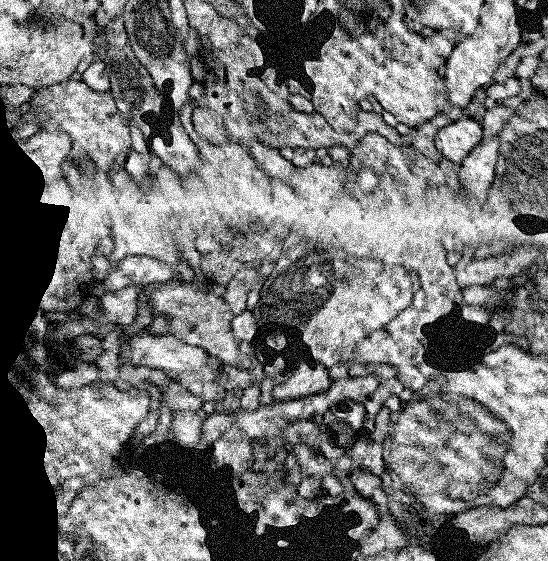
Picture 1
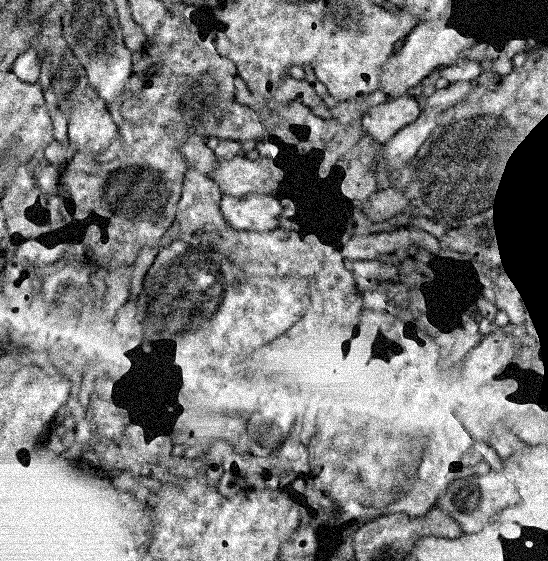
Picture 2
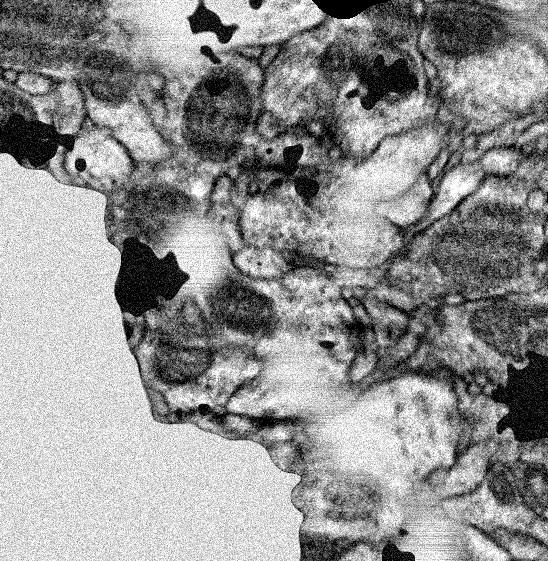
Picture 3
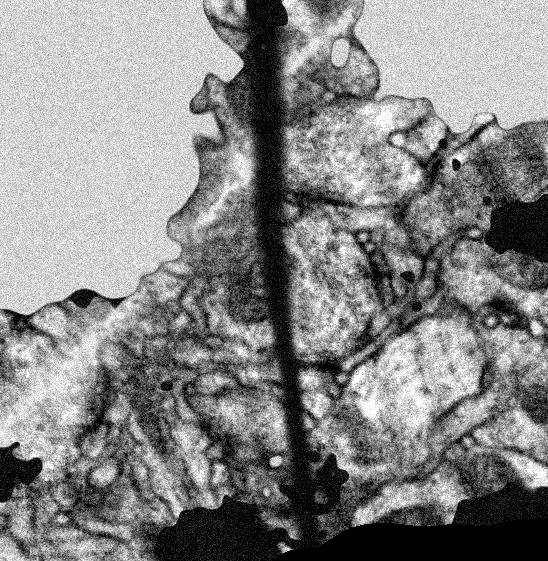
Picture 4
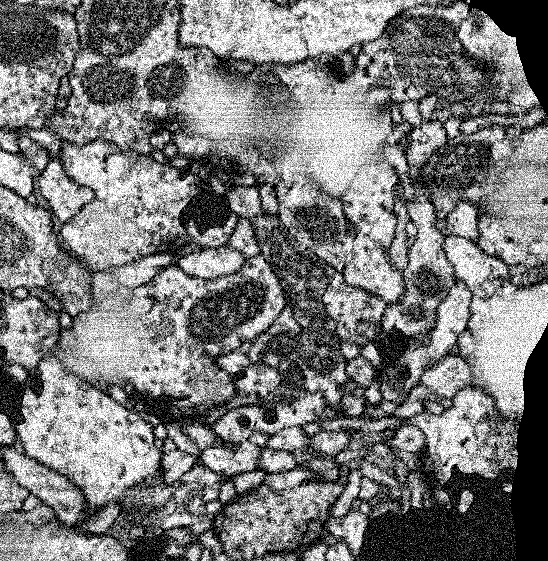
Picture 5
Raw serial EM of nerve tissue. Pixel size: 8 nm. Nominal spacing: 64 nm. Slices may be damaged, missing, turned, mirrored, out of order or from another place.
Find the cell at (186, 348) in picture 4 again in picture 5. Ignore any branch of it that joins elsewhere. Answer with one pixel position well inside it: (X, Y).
(327, 444)

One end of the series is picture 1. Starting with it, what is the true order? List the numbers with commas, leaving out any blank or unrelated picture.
1, 2, 3, 4, 5

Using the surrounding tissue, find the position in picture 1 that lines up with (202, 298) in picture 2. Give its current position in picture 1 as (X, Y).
(312, 298)

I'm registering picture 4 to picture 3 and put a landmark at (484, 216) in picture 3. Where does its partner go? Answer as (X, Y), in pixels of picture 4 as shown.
(505, 143)

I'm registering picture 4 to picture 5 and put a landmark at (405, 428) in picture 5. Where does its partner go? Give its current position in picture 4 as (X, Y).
(121, 347)

